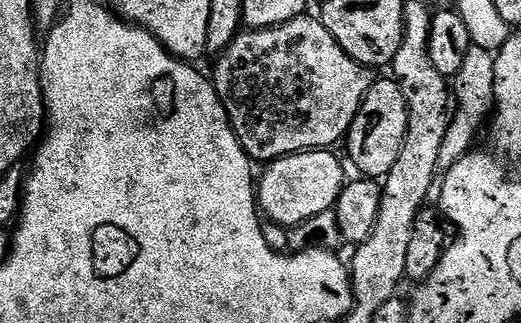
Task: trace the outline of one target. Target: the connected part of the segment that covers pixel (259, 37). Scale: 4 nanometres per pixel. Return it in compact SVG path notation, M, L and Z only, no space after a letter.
M311 17L294 18L280 26L270 26L268 30L248 29L238 34L218 55L219 63L213 73L215 91L241 148L256 163L275 162L303 150L338 147L338 142L340 145L346 139L347 129L371 87L372 71L344 52L341 44L329 36L329 28L325 28L323 21Z

